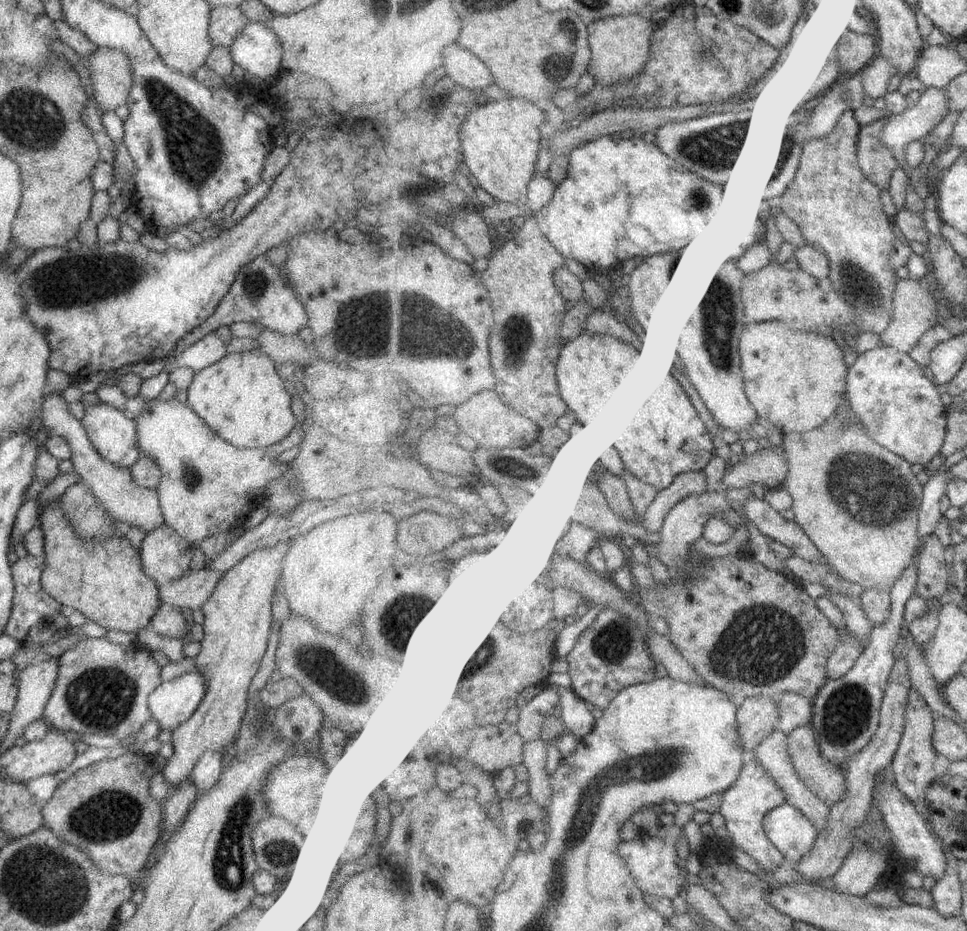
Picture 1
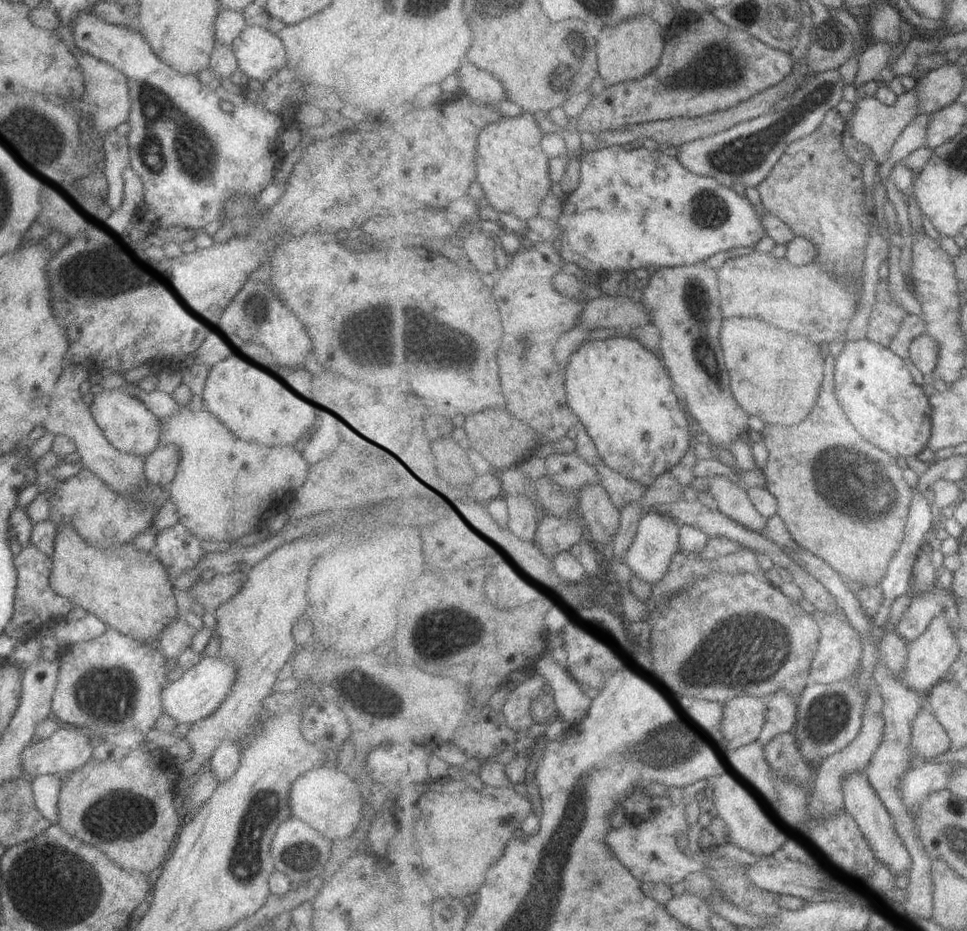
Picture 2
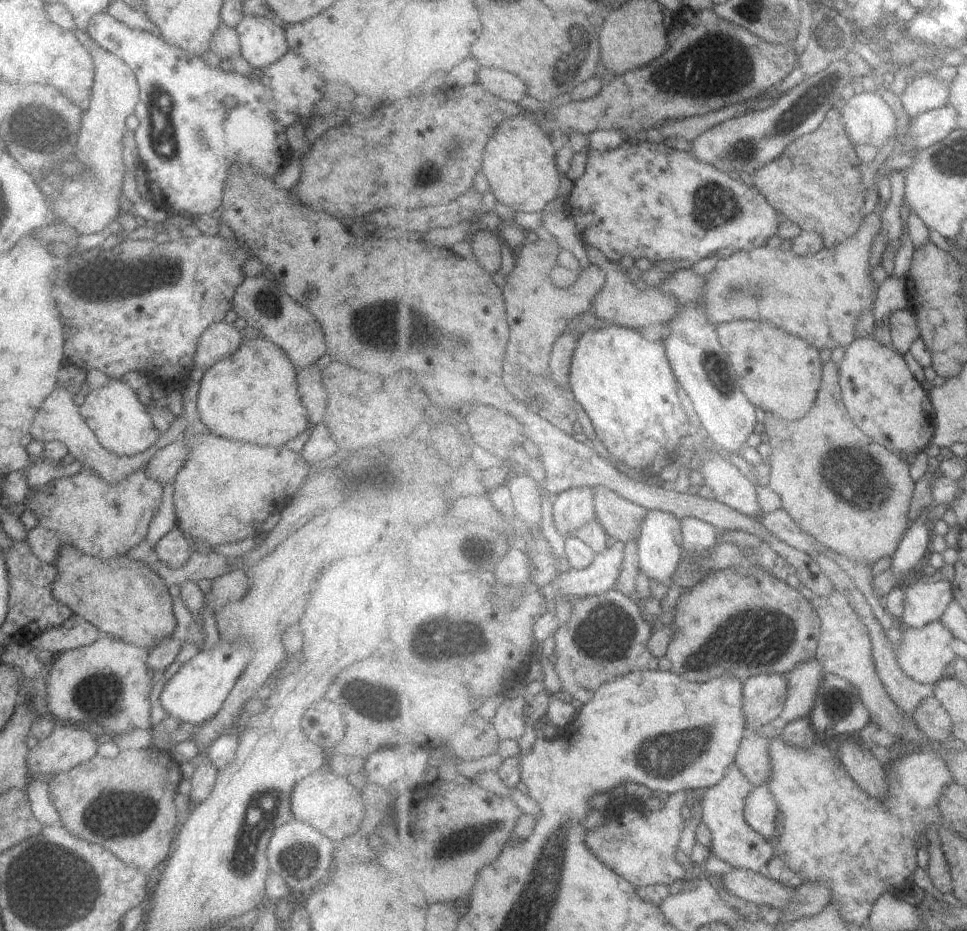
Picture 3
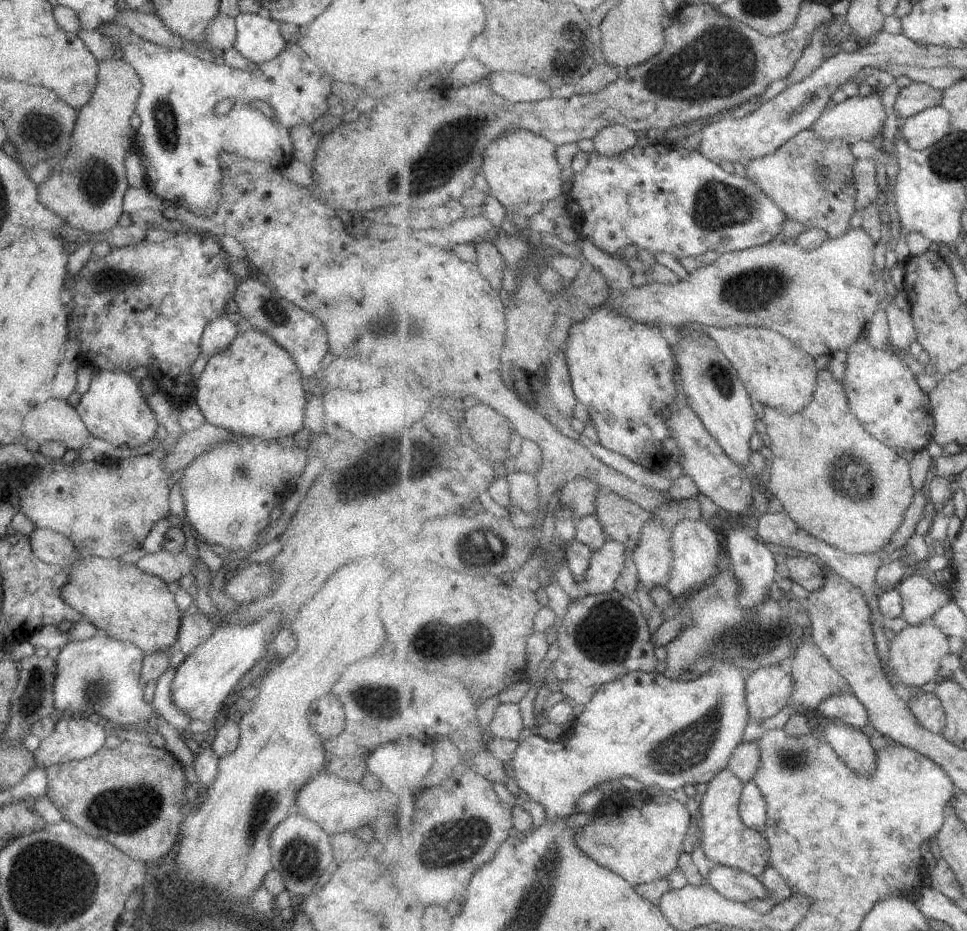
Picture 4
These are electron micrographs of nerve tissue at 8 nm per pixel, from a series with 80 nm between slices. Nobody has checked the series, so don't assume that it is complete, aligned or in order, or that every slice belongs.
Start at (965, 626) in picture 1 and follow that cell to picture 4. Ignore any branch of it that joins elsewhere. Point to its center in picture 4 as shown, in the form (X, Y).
(915, 659)

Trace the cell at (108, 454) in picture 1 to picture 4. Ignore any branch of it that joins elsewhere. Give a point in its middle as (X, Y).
(113, 409)

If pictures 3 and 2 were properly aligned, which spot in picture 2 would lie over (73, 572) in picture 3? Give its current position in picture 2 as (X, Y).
(78, 566)

